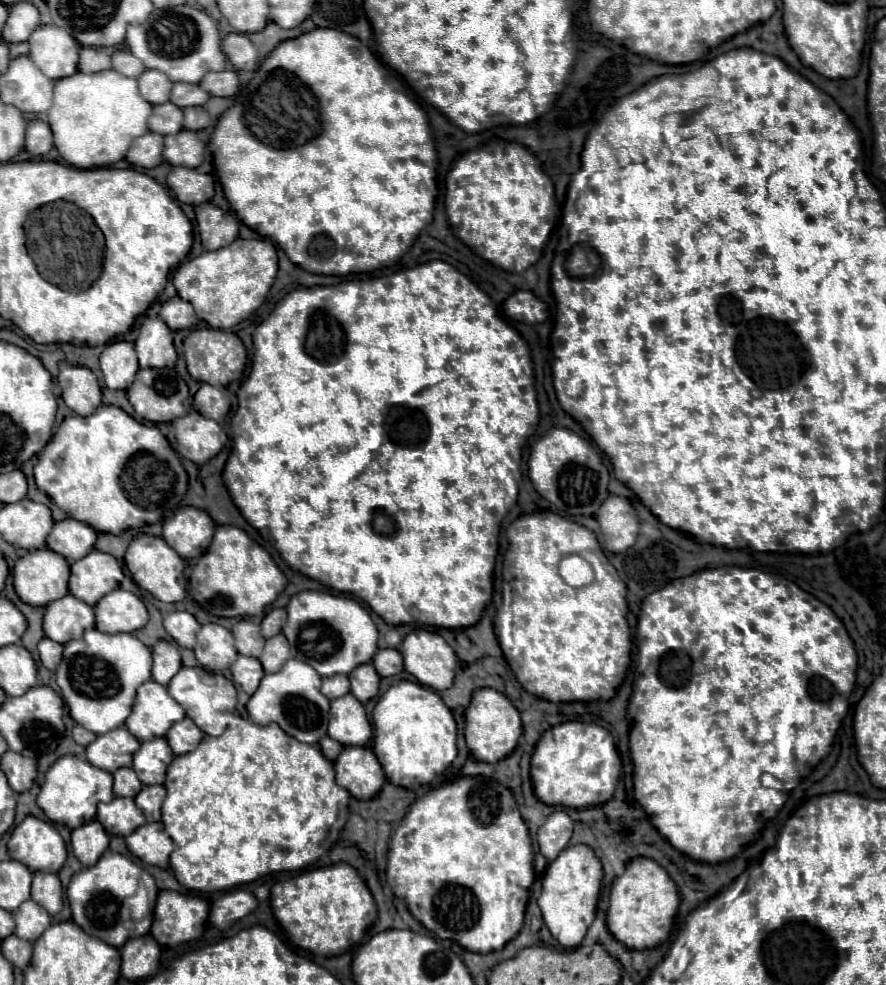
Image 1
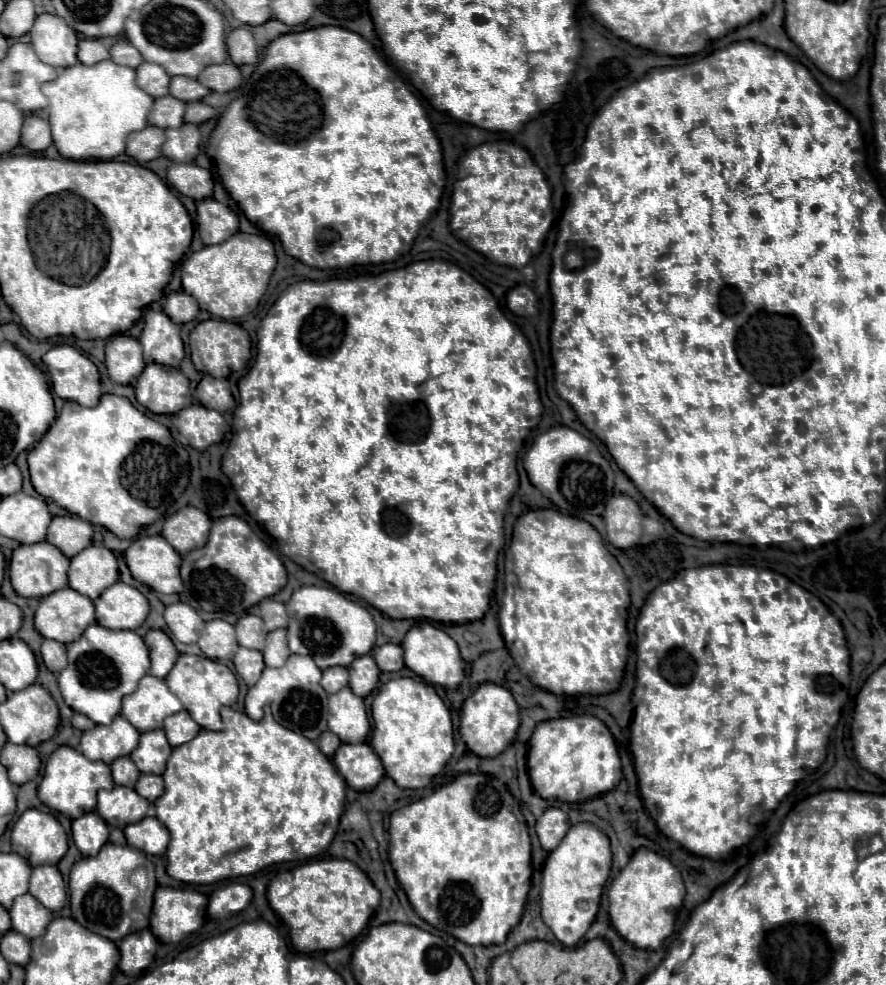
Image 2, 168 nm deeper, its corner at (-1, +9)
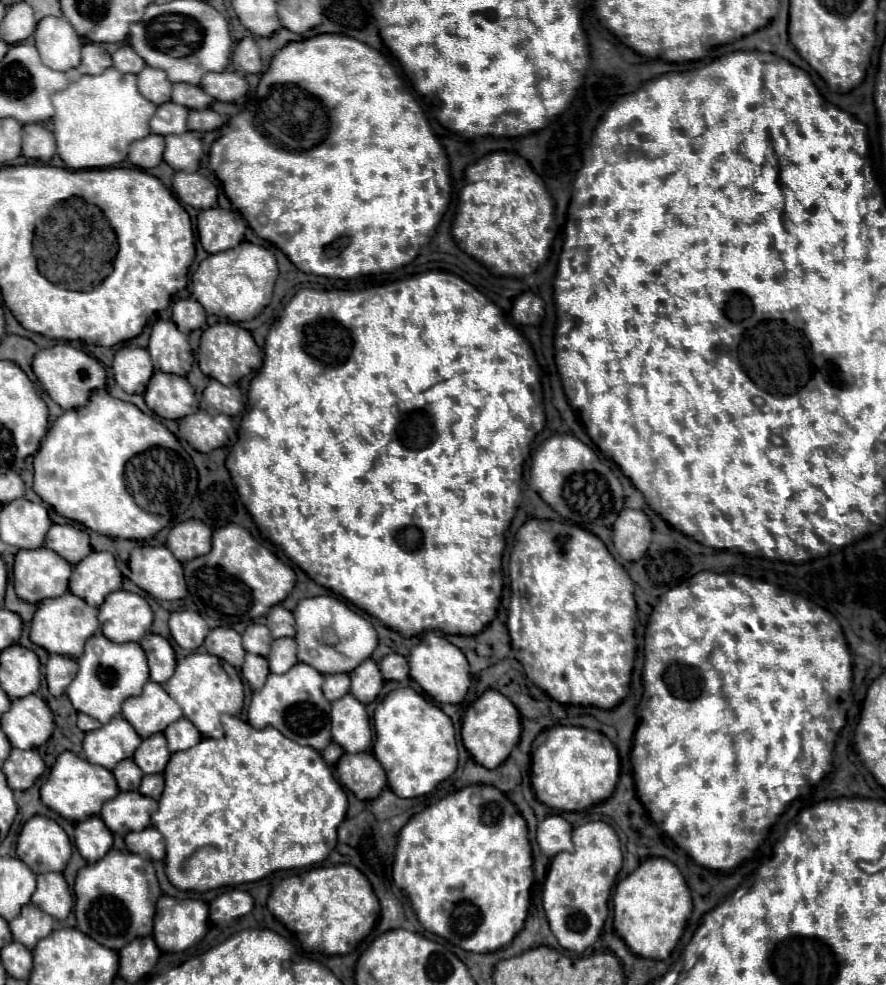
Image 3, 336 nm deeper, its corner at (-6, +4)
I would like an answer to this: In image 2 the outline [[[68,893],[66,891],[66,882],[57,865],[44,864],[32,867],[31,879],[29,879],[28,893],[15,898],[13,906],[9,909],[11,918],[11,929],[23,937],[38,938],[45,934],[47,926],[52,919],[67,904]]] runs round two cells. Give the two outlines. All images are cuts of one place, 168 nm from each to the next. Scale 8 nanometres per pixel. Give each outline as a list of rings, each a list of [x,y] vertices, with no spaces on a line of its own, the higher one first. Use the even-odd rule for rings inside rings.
[[[53,864],[32,867],[28,893],[56,915],[68,901],[66,882],[57,865]]]
[[[29,893],[15,898],[13,906],[9,909],[9,914],[11,929],[18,934],[23,934],[23,937],[29,938],[29,941],[45,934],[47,926],[56,915],[46,906],[42,906]]]

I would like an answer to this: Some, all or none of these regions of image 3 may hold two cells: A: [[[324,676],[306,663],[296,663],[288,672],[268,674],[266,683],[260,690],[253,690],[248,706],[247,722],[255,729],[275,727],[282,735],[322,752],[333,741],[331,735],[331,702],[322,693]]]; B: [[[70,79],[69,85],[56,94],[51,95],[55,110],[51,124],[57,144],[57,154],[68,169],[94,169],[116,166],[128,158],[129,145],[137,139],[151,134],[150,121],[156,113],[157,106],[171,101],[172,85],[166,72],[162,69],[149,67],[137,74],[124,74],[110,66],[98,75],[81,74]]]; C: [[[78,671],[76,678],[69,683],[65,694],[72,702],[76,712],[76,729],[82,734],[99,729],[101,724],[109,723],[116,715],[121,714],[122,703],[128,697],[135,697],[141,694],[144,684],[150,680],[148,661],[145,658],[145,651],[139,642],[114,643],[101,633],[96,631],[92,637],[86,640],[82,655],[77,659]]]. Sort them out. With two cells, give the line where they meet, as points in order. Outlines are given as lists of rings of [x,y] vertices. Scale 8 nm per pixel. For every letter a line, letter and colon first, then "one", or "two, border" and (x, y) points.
A: one
B: two, border (137, 74), (136, 83), (139, 92), (156, 106)
C: two, border (76, 713), (83, 712), (101, 723)

